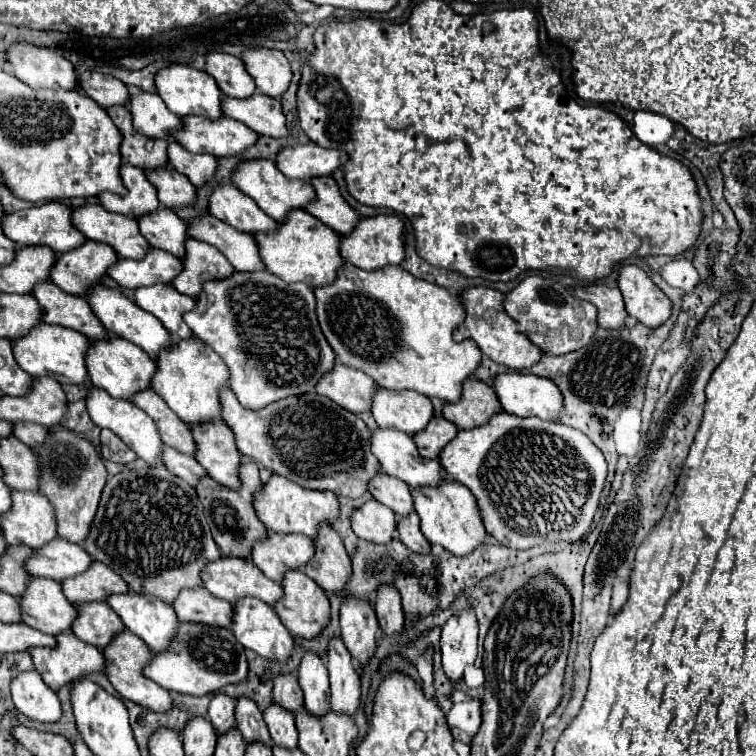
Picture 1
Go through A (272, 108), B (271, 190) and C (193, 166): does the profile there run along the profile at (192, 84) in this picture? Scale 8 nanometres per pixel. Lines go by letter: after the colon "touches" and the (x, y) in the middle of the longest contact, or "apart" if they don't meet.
A: touches (220, 106)
B: apart
C: apart

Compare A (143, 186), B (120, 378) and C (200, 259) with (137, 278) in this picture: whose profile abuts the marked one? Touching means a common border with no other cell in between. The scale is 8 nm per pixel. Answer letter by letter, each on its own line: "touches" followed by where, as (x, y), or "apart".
A: apart
B: apart
C: touches (179, 272)

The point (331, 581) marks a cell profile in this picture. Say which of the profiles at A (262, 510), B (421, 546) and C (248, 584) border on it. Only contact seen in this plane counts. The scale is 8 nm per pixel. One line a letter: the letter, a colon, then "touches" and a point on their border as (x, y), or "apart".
A: touches (319, 527)
B: apart
C: apart

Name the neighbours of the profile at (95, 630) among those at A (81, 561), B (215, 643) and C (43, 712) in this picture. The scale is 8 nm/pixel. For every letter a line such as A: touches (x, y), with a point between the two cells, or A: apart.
A: apart
B: apart
C: apart

